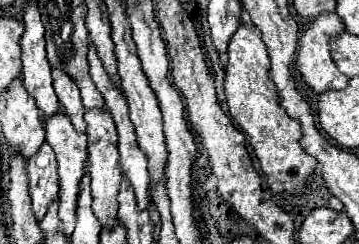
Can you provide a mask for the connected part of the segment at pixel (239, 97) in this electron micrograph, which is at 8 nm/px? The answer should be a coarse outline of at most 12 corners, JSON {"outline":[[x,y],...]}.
{"outline":[[253,22],[227,46],[225,100],[273,192],[301,194],[317,160],[279,104]]}

